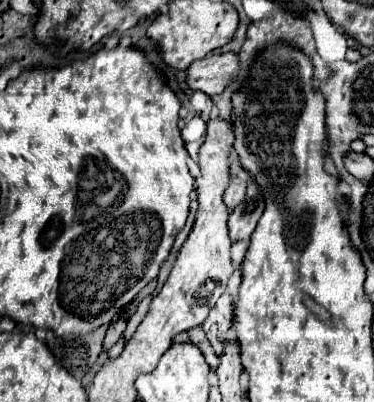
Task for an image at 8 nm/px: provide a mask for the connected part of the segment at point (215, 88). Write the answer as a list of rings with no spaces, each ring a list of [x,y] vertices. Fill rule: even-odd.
[[[237,53],[207,55],[189,65],[185,71],[185,83],[191,91],[203,91],[207,95],[219,95],[227,83],[239,73]]]

